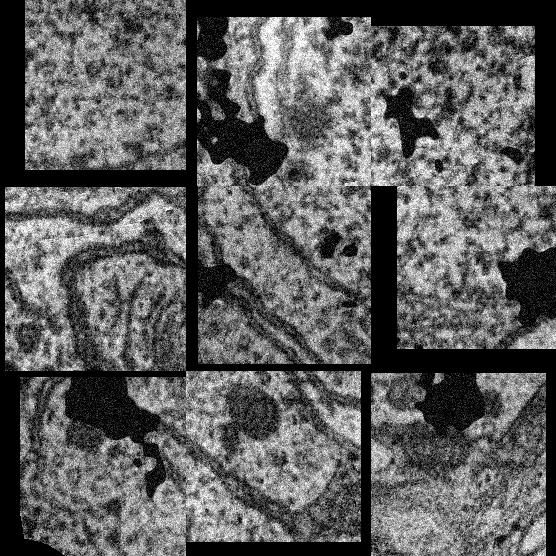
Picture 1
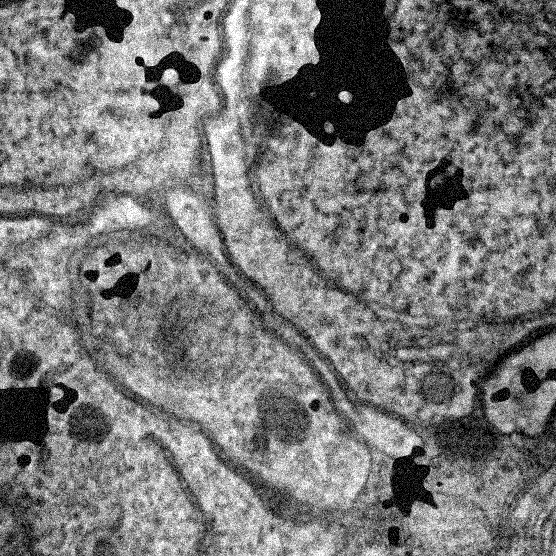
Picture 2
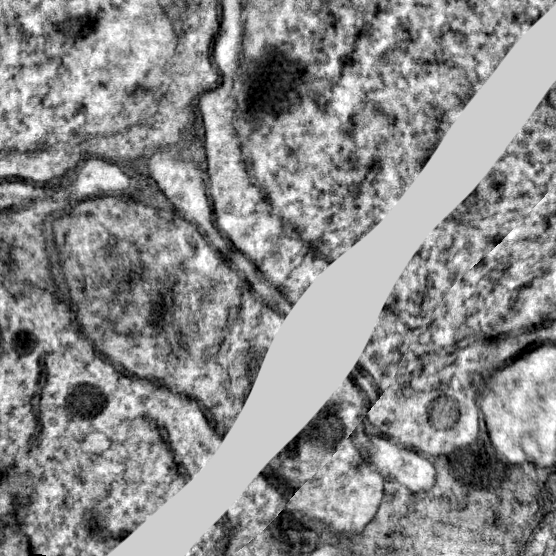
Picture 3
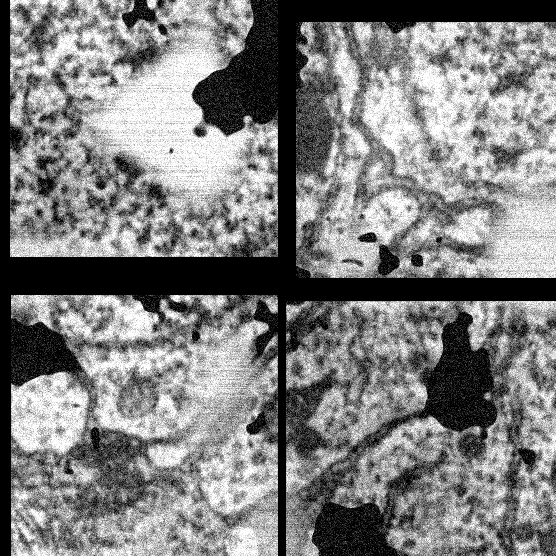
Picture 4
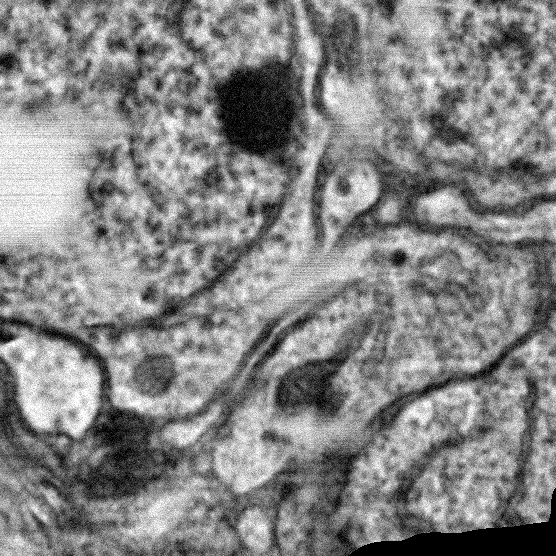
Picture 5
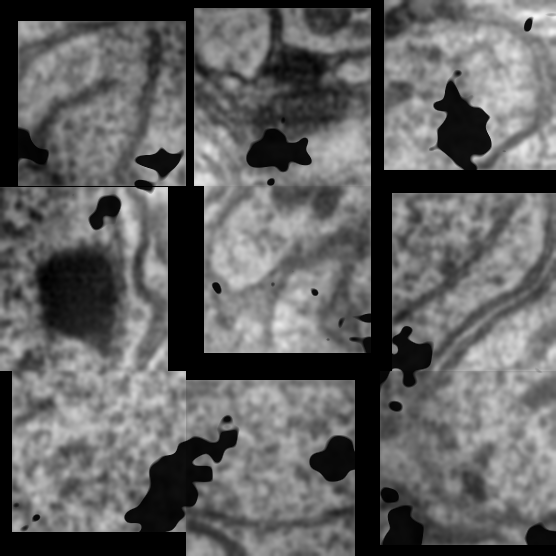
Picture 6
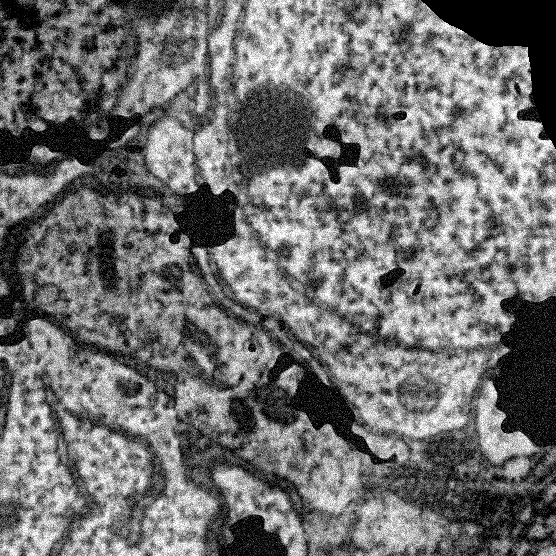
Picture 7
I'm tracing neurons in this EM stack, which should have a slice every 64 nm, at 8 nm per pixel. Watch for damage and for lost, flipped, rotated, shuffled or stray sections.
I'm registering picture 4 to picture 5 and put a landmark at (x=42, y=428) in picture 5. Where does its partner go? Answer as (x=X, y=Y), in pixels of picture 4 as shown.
(x=30, y=447)

